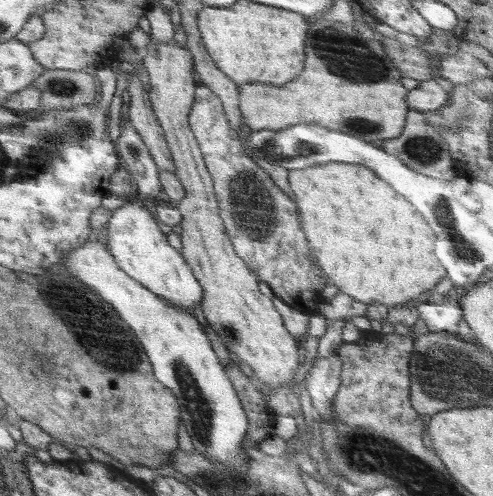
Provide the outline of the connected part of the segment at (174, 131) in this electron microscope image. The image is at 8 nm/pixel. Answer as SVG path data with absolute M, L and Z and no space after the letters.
M173 38L168 43L151 40L144 51L145 67L150 74L151 101L156 114L165 128L166 136L176 161L178 178L183 182L188 196L176 203L181 211L183 255L194 269L195 275L205 285L204 303L201 304L215 332L224 340L232 357L238 358L255 372L259 383L267 391L285 387L290 389L292 376L298 368L296 340L284 328L282 315L274 308L270 298L258 289L255 273L237 255L234 243L224 226L221 205L217 199L215 180L206 162L205 154L193 128L190 114L196 102L196 88L200 85L194 78L197 62L190 48L182 48Z

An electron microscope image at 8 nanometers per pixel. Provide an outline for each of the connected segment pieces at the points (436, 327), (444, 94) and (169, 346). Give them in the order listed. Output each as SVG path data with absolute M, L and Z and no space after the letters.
M426 302L415 304L419 318L422 318L432 332L451 331L463 318L463 310L458 303Z
M439 80L419 81L417 88L411 89L405 101L410 109L426 111L439 109L449 99L449 86Z
M95 237L85 245L78 247L76 251L70 251L62 264L70 270L70 274L74 278L82 280L90 288L94 288L94 292L98 292L102 298L112 302L118 308L118 312L122 312L121 317L138 332L146 350L150 352L149 355L155 366L158 380L166 388L172 389L180 402L181 415L186 422L186 430L193 440L196 451L208 456L214 462L225 464L226 468L233 470L233 472L244 474L248 471L251 458L249 458L249 454L246 454L246 445L244 444L249 432L248 422L246 422L248 414L244 414L245 408L240 404L241 398L236 396L237 390L234 390L236 386L227 372L228 368L222 366L222 362L212 346L212 340L208 338L208 334L202 324L198 322L198 318L191 312L179 309L176 305L163 299L162 296L152 292L145 284L130 276L130 273L126 272L121 264L118 264L109 245L98 241Z

